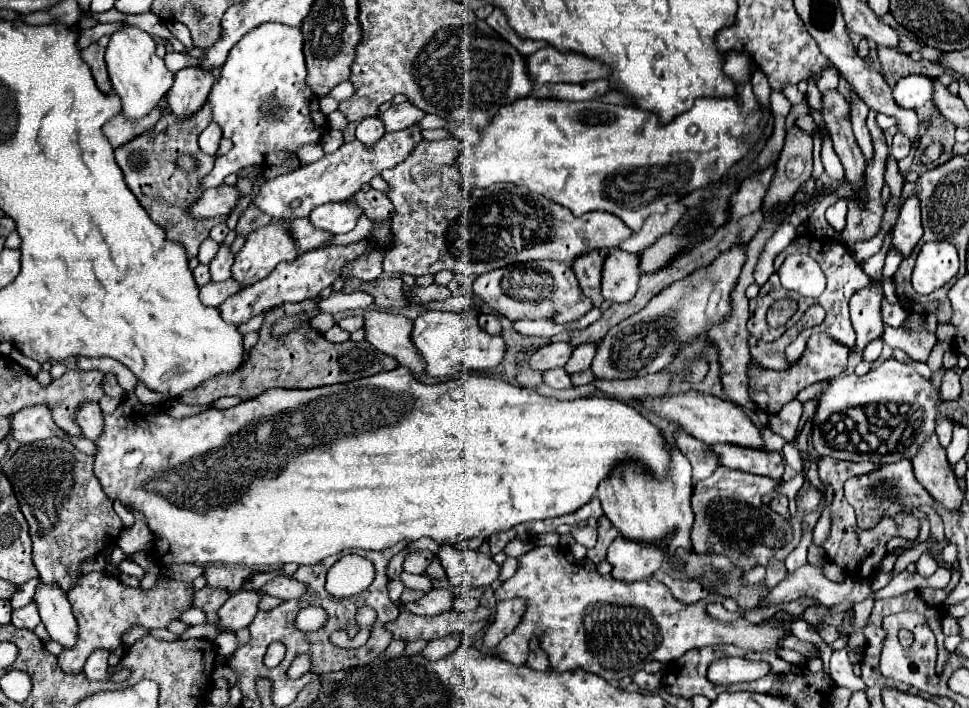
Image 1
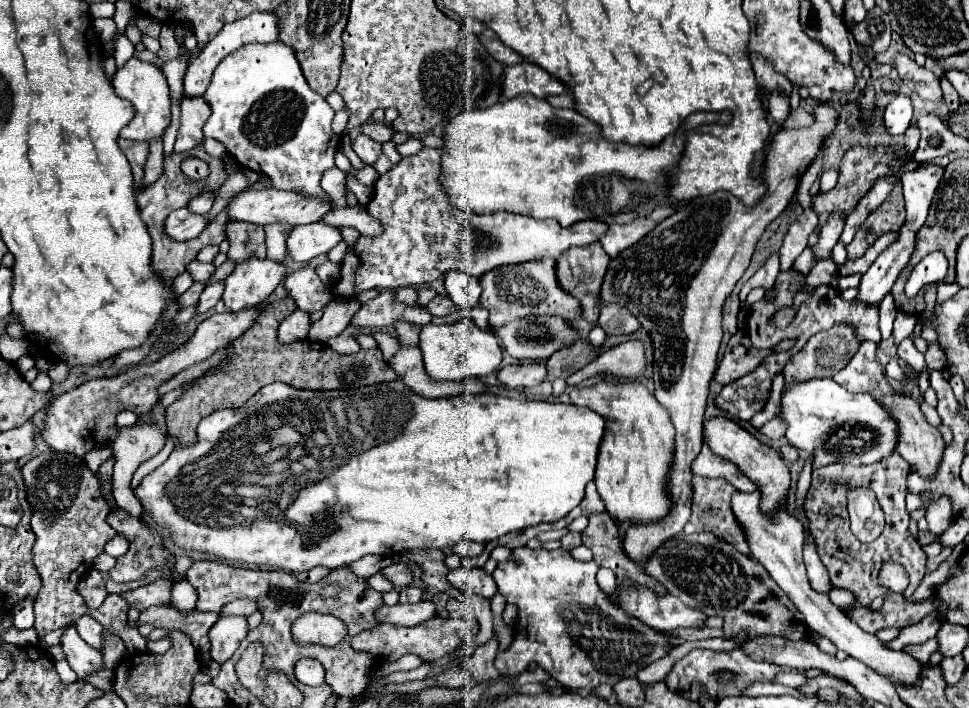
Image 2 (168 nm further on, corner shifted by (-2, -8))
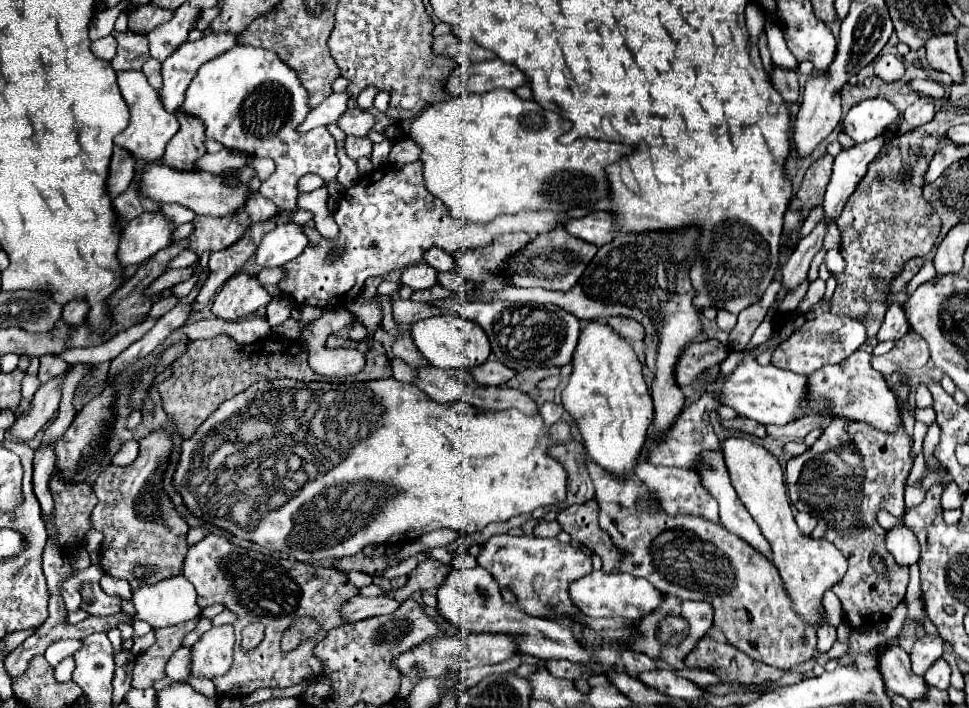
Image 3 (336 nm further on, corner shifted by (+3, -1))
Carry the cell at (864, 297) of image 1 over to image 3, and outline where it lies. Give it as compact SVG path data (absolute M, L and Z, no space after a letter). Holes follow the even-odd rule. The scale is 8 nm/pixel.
M856 351L852 357L842 361L840 365L822 367L816 373L808 375L808 401L796 409L794 419L802 419L806 415L818 415L826 403L830 403L830 413L844 419L866 421L880 431L894 431L902 419L898 415L898 405L894 393L890 393L886 379L872 369L870 357L864 351Z

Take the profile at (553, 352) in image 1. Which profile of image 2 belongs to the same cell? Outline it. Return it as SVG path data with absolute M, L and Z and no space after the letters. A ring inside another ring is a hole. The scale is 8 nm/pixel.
M517 364L517 366L505 366L497 378L511 390L519 388L533 388L539 386L547 378L547 364Z

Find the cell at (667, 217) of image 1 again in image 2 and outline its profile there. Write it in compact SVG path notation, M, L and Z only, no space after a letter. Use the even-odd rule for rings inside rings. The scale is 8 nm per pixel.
M641 218L641 220L633 220L633 224L611 224L609 232L605 236L601 236L601 246L605 248L605 252L615 258L619 256L623 250L631 248L633 244L637 244L643 236L647 236L653 228L657 226L655 220L651 218Z

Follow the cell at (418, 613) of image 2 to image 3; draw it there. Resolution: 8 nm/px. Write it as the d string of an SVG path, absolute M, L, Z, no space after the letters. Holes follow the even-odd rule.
M356 595L340 607L340 615L346 623L354 623L354 621L376 617L376 615L388 615L388 613L396 611L398 605L400 605L398 601L382 597L382 595L380 597Z

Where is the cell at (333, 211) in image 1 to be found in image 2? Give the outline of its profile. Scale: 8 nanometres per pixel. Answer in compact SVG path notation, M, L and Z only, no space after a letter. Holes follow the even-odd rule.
M323 220L313 224L301 224L291 230L287 238L289 258L297 262L309 262L311 258L329 252L341 242L341 230L337 226L325 224Z

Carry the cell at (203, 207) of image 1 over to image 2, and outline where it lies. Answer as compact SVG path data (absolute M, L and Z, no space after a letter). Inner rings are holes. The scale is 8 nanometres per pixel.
M179 208L169 214L165 232L173 240L183 242L183 240L197 238L209 226L209 222L211 220L207 218L207 214L193 214L193 212L189 212L189 208Z

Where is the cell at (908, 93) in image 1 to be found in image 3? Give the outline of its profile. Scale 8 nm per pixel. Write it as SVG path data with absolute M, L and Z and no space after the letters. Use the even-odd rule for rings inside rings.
M882 97L864 99L846 113L842 119L842 129L856 143L862 143L888 131L888 125L896 121L898 115L900 111Z

